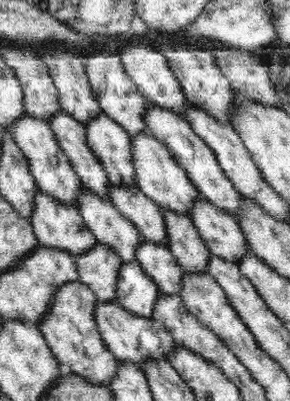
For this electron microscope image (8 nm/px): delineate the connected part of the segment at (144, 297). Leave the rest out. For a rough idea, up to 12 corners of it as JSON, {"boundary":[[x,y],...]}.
{"boundary":[[137,261],[121,264],[119,305],[152,318],[161,293]]}

